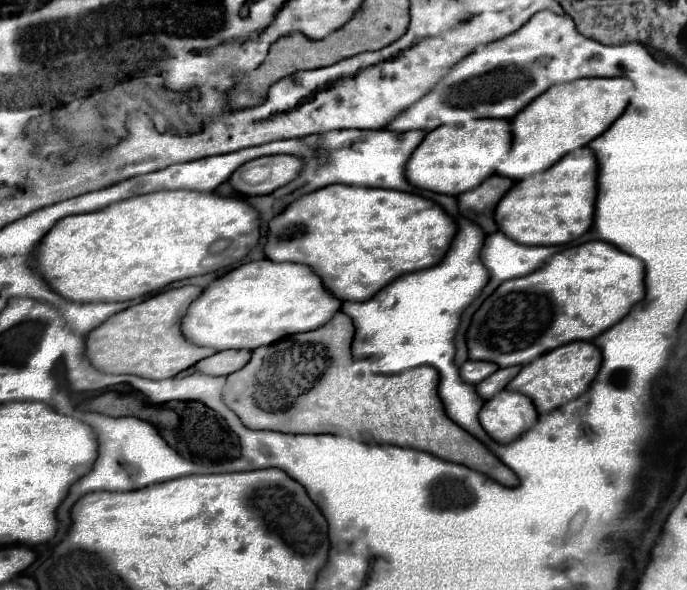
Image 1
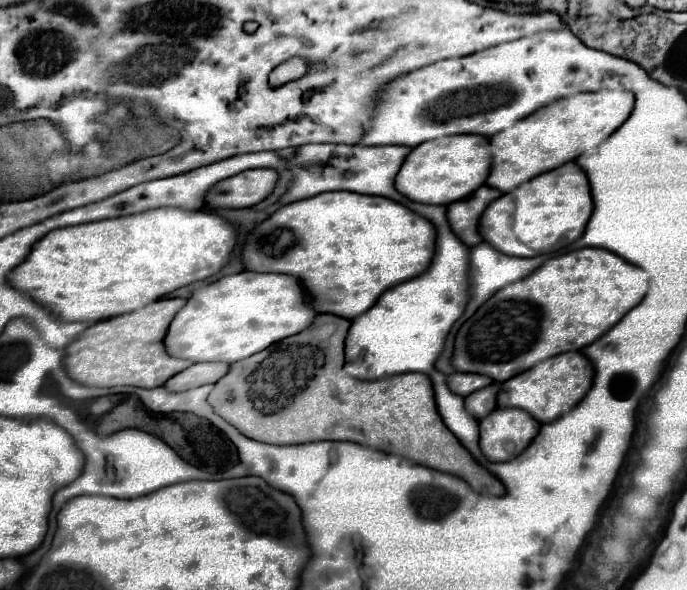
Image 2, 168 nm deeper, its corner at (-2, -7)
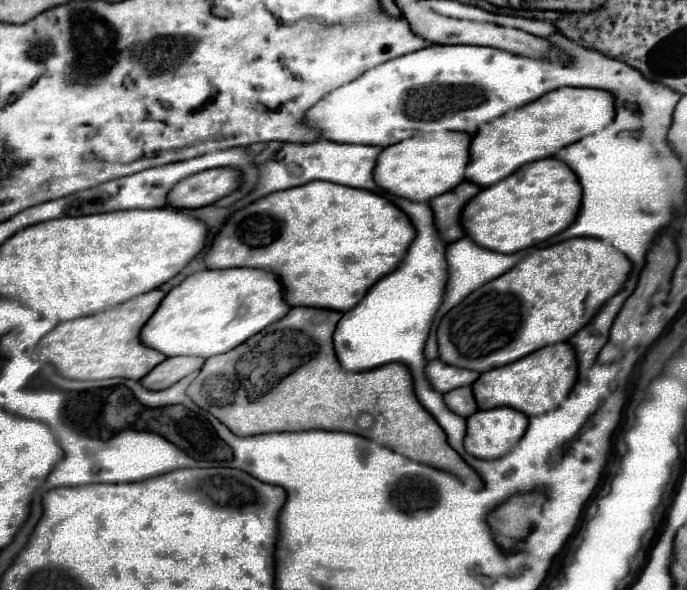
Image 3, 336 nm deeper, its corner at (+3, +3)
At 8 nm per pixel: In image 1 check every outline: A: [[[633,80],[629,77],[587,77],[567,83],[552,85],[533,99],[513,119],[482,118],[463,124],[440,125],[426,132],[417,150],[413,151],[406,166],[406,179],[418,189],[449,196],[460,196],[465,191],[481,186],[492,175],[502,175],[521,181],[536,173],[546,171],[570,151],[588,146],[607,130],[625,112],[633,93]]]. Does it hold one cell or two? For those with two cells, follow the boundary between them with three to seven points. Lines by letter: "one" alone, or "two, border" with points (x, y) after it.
A: two, border (510, 120), (511, 147), (508, 157), (496, 169), (496, 173)

